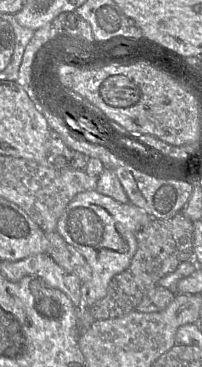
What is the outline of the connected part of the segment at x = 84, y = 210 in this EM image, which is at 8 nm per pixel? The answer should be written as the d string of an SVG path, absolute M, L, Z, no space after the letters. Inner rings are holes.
M96 190L79 193L71 200L58 219L56 232L83 255L92 270L91 279L81 285L78 310L89 310L94 303L105 297L112 278L129 267L137 250L137 233L152 219L157 218L151 217L144 210L131 203L120 203Z

